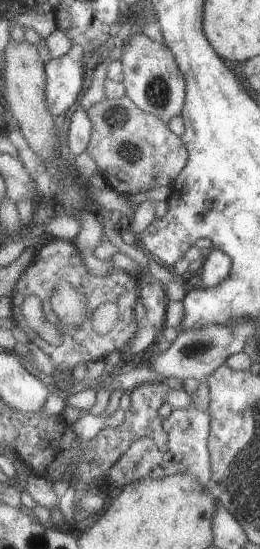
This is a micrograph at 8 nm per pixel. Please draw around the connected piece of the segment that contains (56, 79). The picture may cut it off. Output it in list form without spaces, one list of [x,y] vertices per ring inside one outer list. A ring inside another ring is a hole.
[[[70,54],[62,58],[52,58],[47,64],[48,71],[48,104],[52,114],[64,114],[80,100],[80,94],[86,84],[86,66],[81,60]]]

